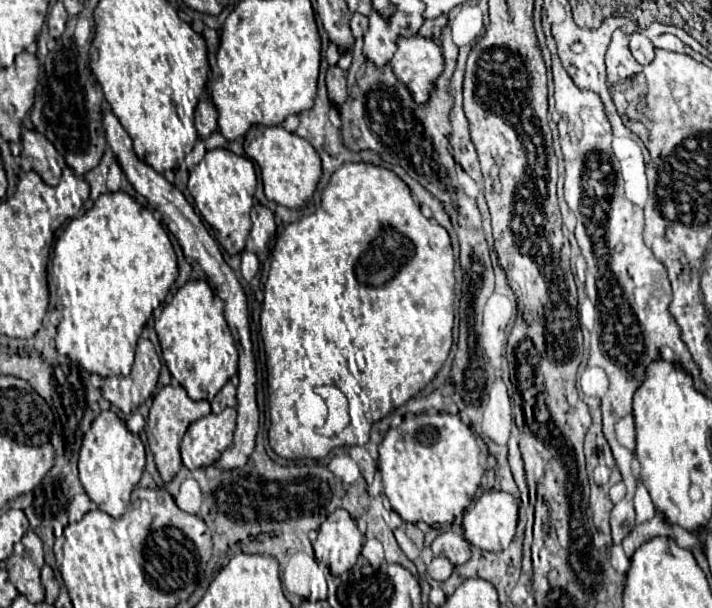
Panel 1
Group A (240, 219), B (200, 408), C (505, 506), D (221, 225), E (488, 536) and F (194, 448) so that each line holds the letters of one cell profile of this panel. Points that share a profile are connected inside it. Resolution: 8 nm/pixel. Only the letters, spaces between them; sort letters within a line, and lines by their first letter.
A D
B
C E
F

